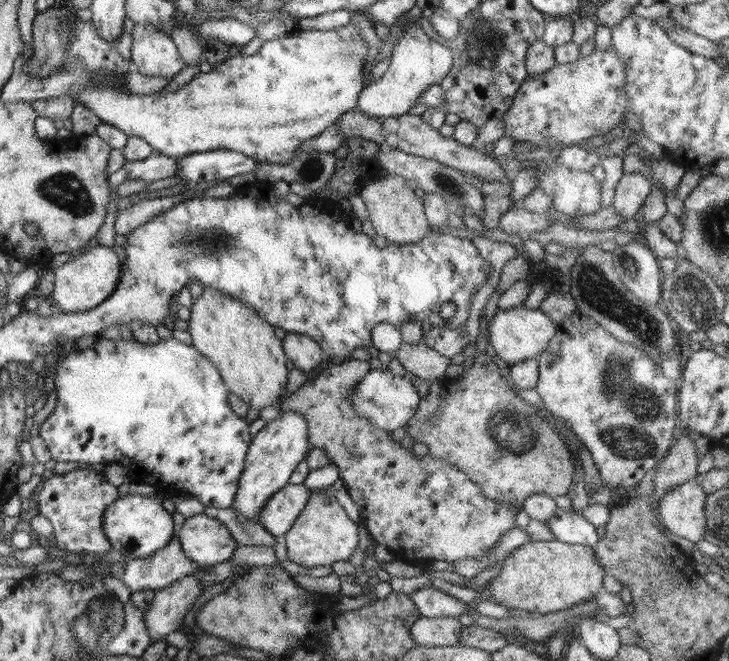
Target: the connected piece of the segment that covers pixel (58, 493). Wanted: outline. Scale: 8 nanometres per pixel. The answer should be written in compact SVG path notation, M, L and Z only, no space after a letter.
M88 468L54 474L51 478L43 479L35 495L38 497L39 514L50 520L56 545L61 550L79 553L89 562L102 558L105 552L112 550L102 522L106 508L121 495L117 486L110 484L102 473Z

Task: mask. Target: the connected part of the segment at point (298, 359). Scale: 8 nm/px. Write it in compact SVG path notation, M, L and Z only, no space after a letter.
M288 332L282 341L286 357L294 363L295 368L310 374L329 358L310 336Z

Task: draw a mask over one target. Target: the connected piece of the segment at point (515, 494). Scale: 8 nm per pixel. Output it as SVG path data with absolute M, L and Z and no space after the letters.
M486 353L476 357L472 368L465 370L457 380L442 377L429 382L428 395L420 398L414 416L406 425L414 442L428 445L428 455L448 461L466 473L479 486L483 496L494 503L518 504L521 510L531 495L546 494L552 499L568 495L572 480L576 478L576 460L570 448L532 405L513 392L510 379L501 374Z

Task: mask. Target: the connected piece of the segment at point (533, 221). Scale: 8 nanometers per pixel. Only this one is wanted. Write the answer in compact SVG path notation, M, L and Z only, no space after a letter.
M511 208L499 221L499 228L506 234L518 234L524 237L532 232L540 232L550 227L542 213L530 212L525 208Z

